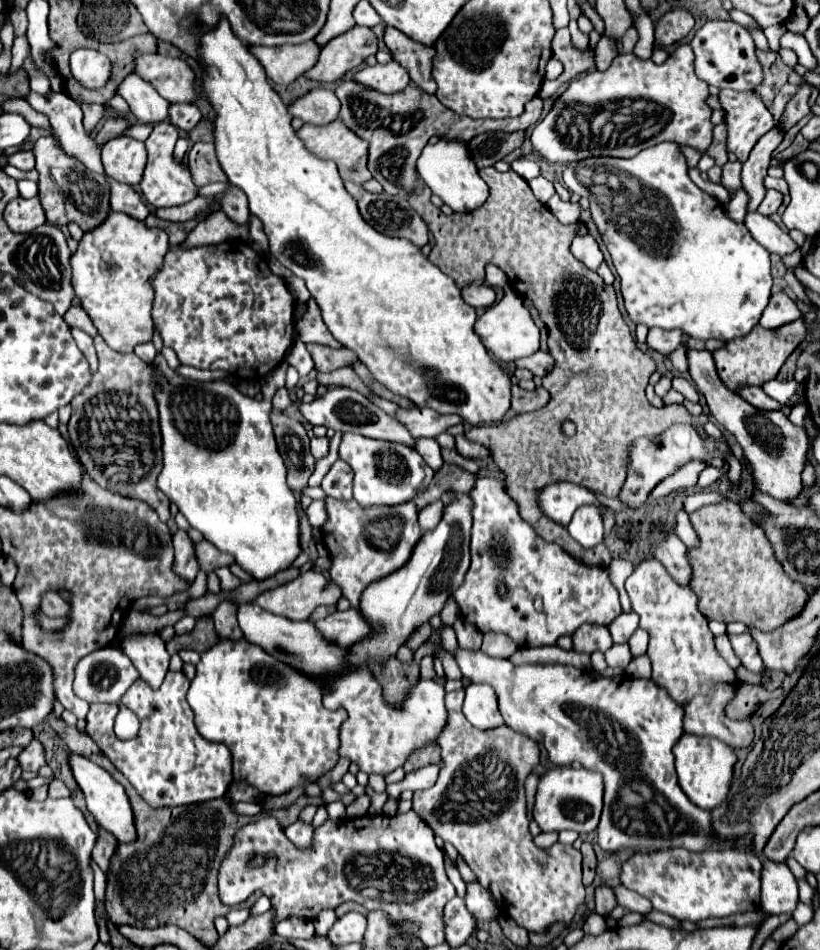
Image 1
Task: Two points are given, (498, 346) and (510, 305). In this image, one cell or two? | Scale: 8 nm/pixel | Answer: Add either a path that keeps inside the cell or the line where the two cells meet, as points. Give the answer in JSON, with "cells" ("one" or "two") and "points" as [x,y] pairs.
{"cells":"one","points":[[499,337]]}

